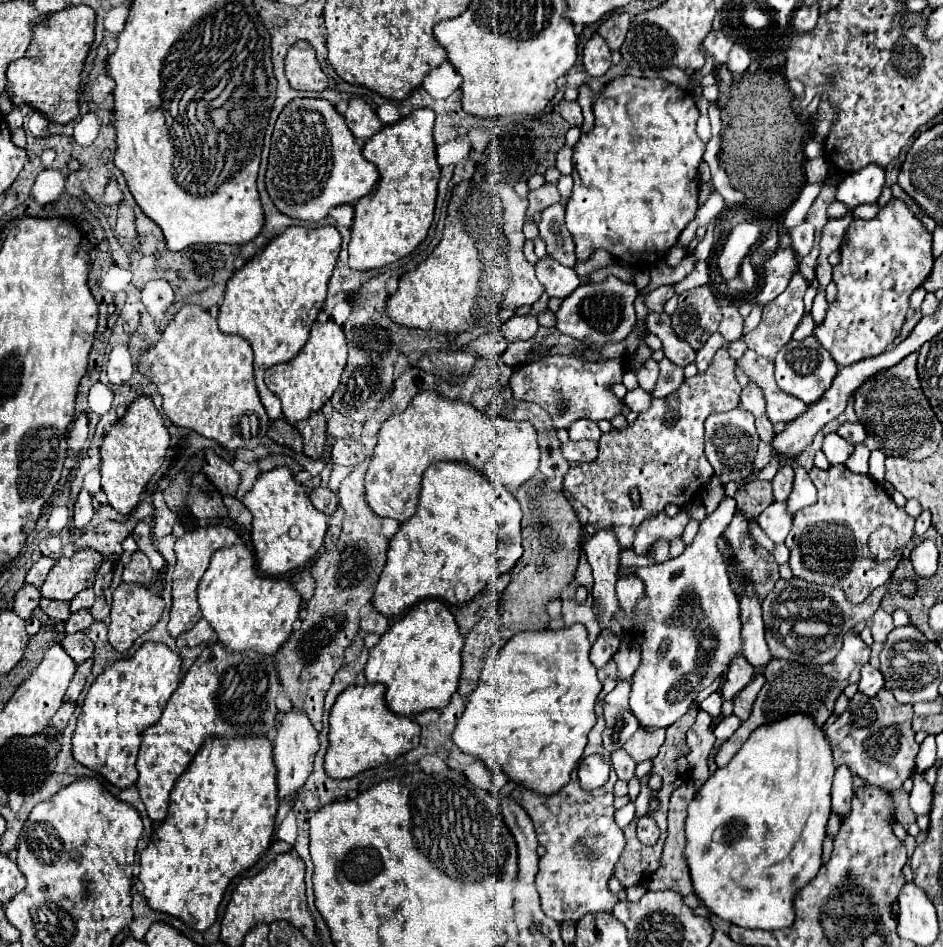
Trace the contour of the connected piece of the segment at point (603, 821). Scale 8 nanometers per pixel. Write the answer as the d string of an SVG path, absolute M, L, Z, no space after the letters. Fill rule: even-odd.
M572 774L570 782L554 796L538 796L524 786L516 786L510 794L526 810L534 822L538 842L546 848L546 854L540 858L536 886L544 914L556 922L578 922L588 912L612 912L612 906L618 902L616 894L608 890L614 864L624 850L624 836L614 822L612 808L612 786L616 780L616 774L610 774L602 788L584 790L578 776Z

